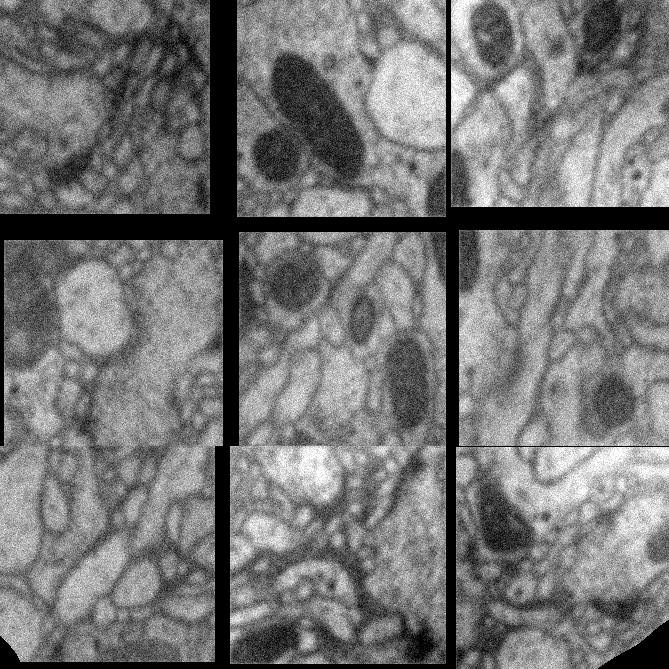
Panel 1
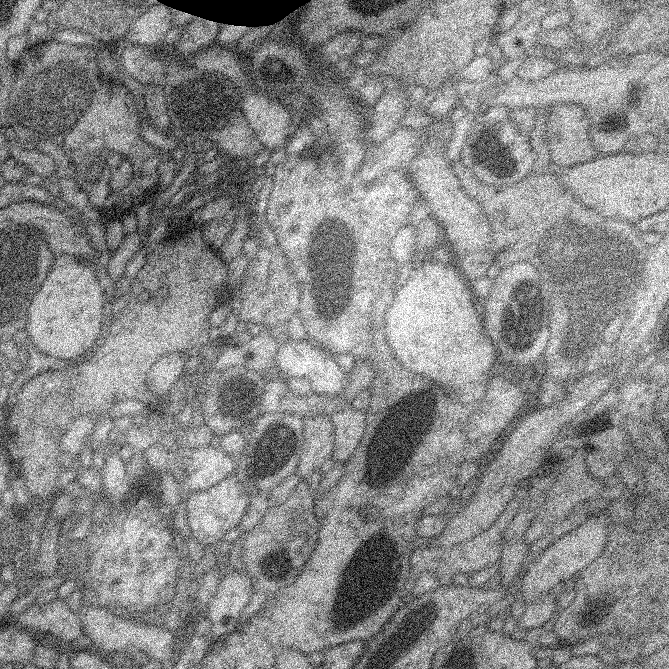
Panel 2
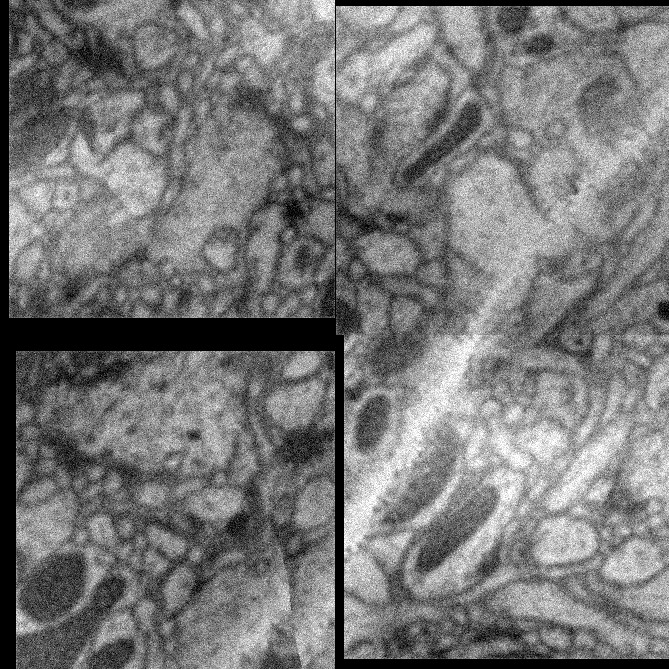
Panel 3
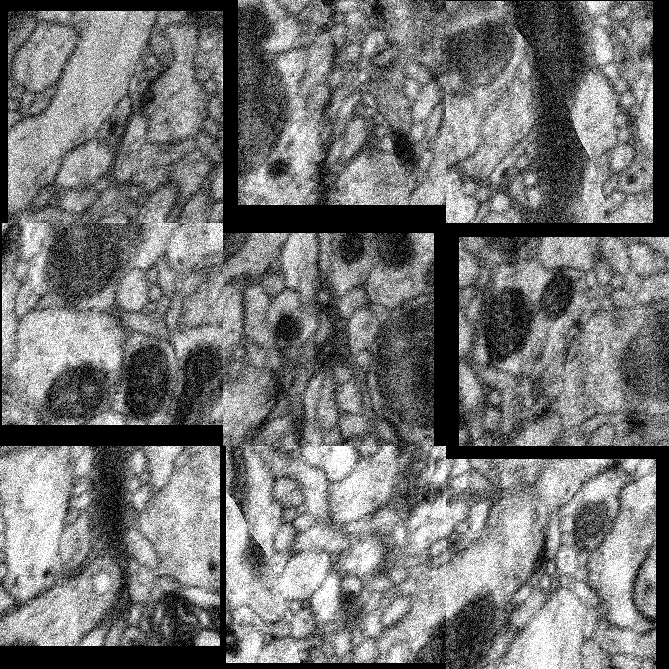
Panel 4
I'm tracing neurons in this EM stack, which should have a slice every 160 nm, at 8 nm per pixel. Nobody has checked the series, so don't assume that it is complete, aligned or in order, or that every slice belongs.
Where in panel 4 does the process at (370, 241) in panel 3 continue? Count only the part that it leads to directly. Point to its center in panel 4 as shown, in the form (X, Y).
(332, 451)

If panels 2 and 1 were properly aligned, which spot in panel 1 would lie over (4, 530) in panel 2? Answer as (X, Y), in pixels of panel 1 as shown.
(143, 502)

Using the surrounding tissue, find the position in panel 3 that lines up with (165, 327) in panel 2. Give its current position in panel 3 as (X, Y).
(225, 196)

